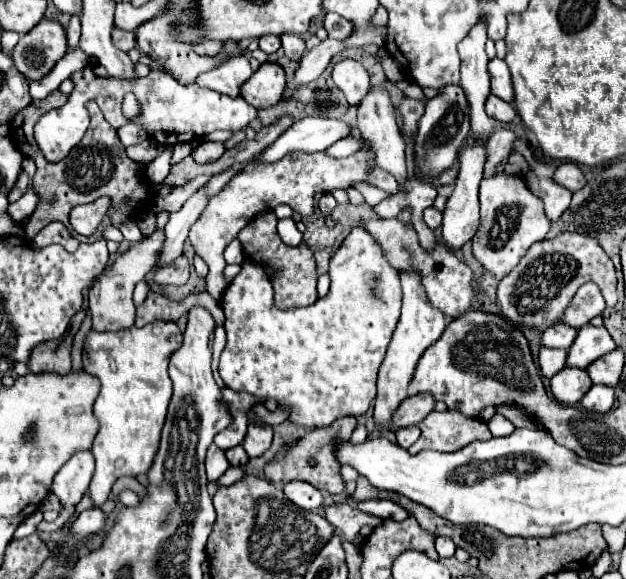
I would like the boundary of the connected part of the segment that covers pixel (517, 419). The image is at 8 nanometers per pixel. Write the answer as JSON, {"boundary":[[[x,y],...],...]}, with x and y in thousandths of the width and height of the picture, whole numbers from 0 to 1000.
{"boundary":[[[796,701],[792,705],[796,708],[796,715],[802,715],[802,718],[808,718],[821,736],[837,736],[837,739],[863,739],[863,736],[856,736],[853,729],[847,729],[834,712],[831,712],[831,705],[821,705],[821,701]]]}

